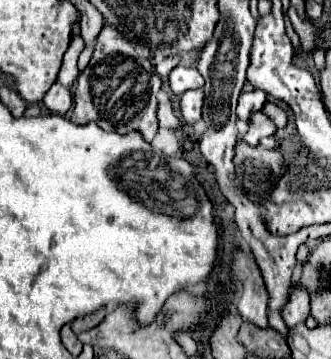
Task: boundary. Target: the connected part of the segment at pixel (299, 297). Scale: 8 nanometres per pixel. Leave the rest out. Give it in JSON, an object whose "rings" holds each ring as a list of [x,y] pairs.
{"rings":[[[300,284],[290,286],[290,300],[282,308],[282,318],[288,328],[294,328],[298,322],[304,322],[310,314],[310,294]]]}

